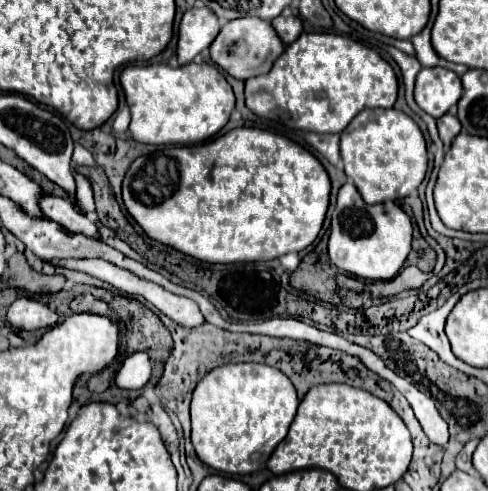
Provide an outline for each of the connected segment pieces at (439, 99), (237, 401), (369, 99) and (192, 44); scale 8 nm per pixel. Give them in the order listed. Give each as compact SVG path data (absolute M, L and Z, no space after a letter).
M422 68L416 76L416 104L434 118L448 112L462 94L460 76L446 68Z
M224 364L198 380L192 392L192 444L198 458L224 474L252 474L268 462L296 416L298 396L280 370L266 364Z
M302 32L298 40L286 46L286 50L274 60L274 66L268 74L248 78L244 82L244 98L246 108L264 118L278 118L290 128L308 130L316 134L338 134L348 122L362 112L364 108L392 108L398 96L396 76L392 66L374 50L362 46L360 42L340 36L340 34L324 34L324 32Z
M190 8L184 12L178 32L178 64L190 64L196 54L210 46L218 36L218 20L208 8Z

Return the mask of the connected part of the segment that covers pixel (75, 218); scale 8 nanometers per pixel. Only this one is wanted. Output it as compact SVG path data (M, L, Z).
M42 192L40 198L38 198L38 206L40 206L44 216L58 222L66 230L70 230L70 232L88 232L88 234L94 234L96 238L100 238L94 220L84 216L84 214L78 214L70 200L54 196L50 192Z

